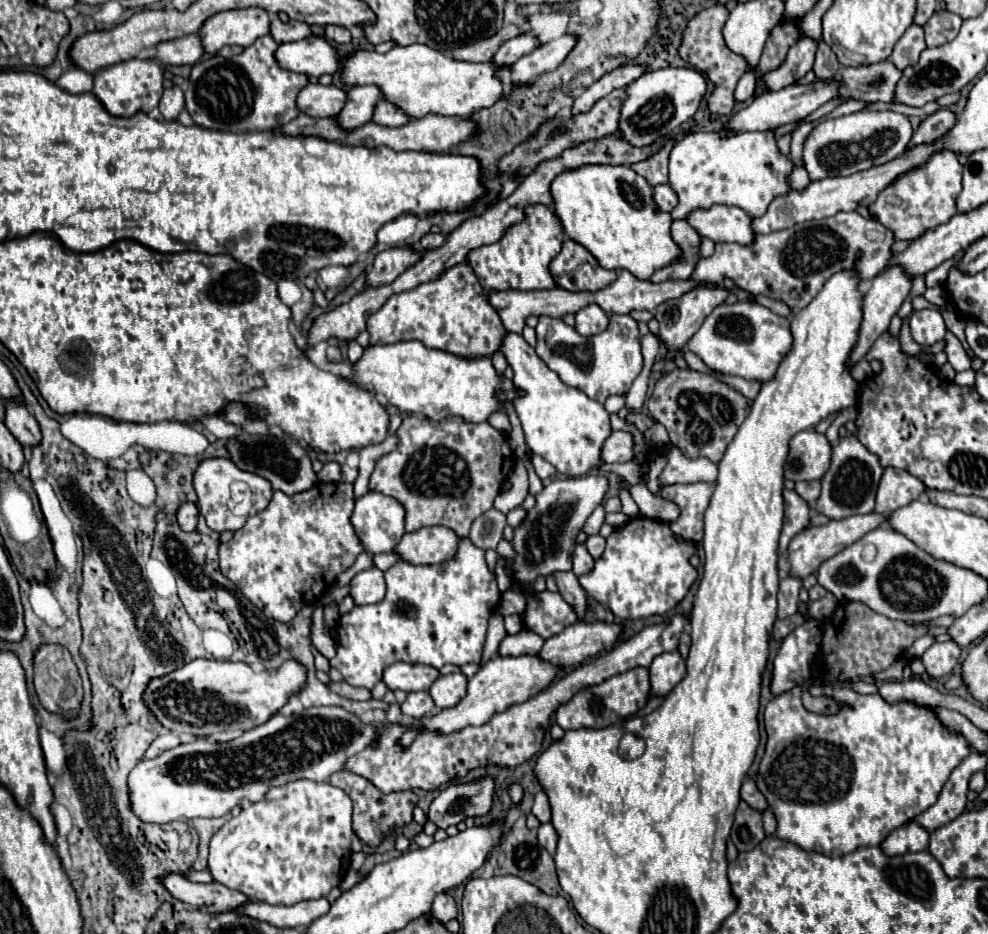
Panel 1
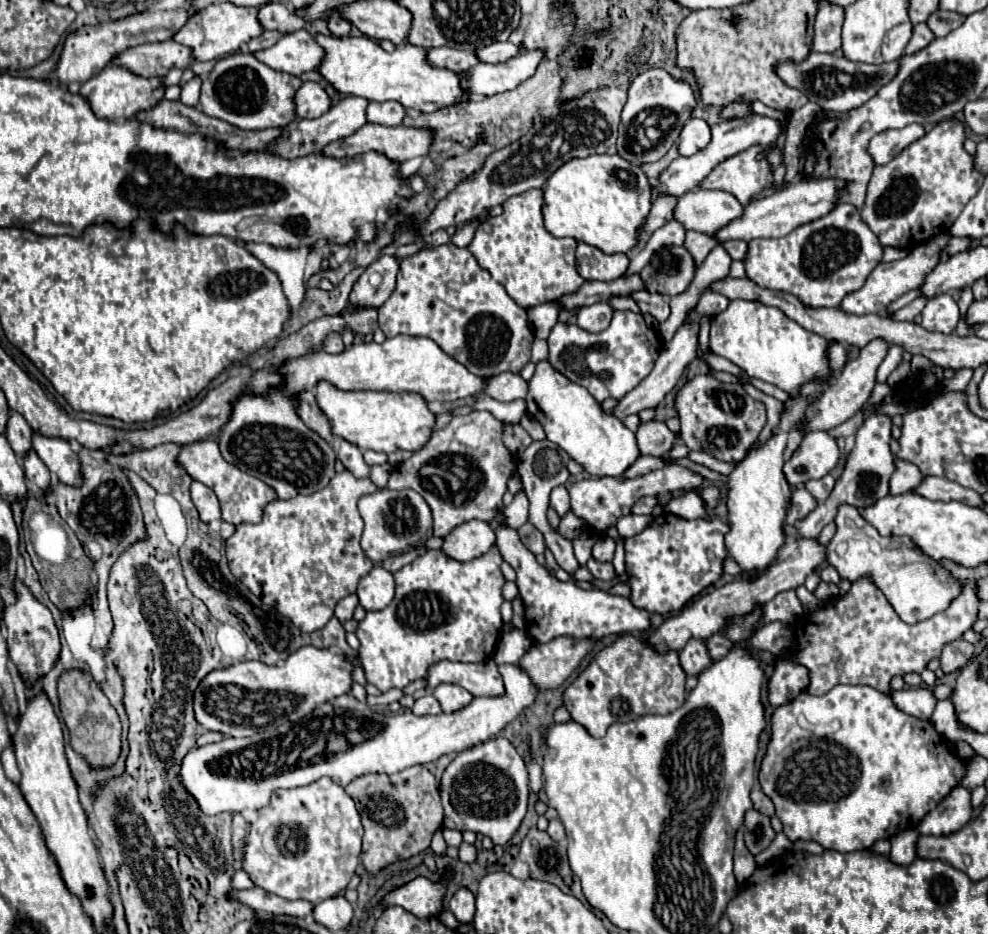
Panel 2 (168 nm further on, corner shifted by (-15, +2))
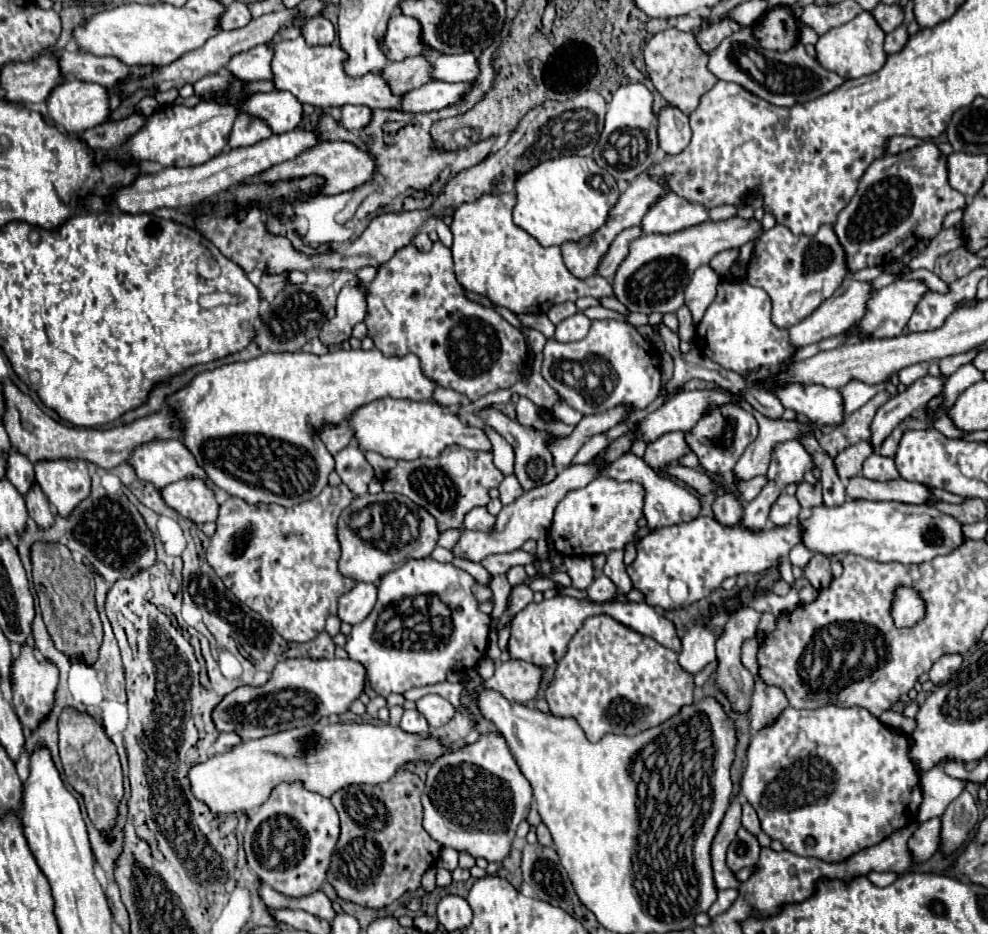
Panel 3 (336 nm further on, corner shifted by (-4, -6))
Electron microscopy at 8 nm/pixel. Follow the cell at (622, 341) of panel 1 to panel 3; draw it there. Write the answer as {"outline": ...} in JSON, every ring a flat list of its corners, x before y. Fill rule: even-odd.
{"outline":[[594,320,588,336,578,342,560,344,550,338,544,346,542,376,566,404,584,416,600,414,620,404,632,410,644,410,658,398,662,388,658,350,644,340,634,326,618,320],[588,372,594,372,602,380,598,394,586,388,584,376]]}

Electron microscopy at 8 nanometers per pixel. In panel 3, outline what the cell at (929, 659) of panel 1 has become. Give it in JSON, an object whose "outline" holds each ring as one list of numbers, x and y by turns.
{"outline":[[946,654,942,656,932,668,930,668,930,680,934,684,944,684,948,678,962,666,962,656,960,654]]}

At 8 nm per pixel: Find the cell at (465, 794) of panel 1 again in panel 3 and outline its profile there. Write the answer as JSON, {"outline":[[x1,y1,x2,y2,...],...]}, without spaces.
{"outline":[[480,734,480,738,462,748,454,748,438,756,428,768,426,786,422,792,422,826,442,846,450,846,458,852,468,852,474,858,486,858,488,862,502,862,514,840,518,824,528,816,532,804,532,786,520,772,512,758,506,740,500,734]]}

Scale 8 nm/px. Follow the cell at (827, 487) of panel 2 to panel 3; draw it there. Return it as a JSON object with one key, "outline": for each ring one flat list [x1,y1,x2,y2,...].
{"outline":[[802,482,798,486,796,498,800,502,802,508,812,508,812,506,820,506,822,504,822,490,818,486,812,486,808,482]]}

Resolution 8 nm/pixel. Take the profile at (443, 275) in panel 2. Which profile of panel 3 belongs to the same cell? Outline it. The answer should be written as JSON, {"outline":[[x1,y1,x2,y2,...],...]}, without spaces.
{"outline":[[434,242,432,250,430,252,420,252,416,250,416,246,404,246,404,250,398,250,384,266,378,268,378,274,376,278,370,282,370,286,366,288,366,318,364,318,364,324,368,328,368,338,372,338,374,346,384,354,384,356,406,356,406,354,416,354,420,358,420,364,422,364,422,374,432,380,434,384,442,386,442,388,452,388,464,396,468,396,468,400,478,400,480,396,486,396,490,392,496,392,496,390,502,390,502,388,512,388,520,378,522,378,522,370,526,366,526,358,528,358,528,348,526,348,526,340,524,340,524,334,514,328,512,324,508,324,494,308,486,308,482,304,476,304,472,300,468,300,464,294,462,294,462,286,456,282,456,276,454,276,454,266,452,266,452,254,450,250,442,244,442,242]]}

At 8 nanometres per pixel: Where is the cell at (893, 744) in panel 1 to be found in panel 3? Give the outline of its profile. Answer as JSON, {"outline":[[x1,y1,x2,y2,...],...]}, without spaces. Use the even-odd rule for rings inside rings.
{"outline":[[830,704,830,706,816,708,816,710,796,710,796,708,788,706,784,710,784,714,780,714,780,718,772,726,766,726,764,730,760,730,752,738,750,748,748,748,748,762,746,762,746,770,744,770,740,788,742,788,742,794,746,796,746,800,758,812,762,830,772,840,782,842,784,850,788,850,792,854,798,854,798,856,820,858,824,862,842,862,842,860,854,856,856,852,868,848,868,846,880,844,888,834,892,834,894,830,904,828,904,826,908,826,910,822,916,820,916,814,918,814,918,808,920,808,920,802,922,802,922,790,920,790,920,776,916,774,916,768,912,766,912,762,908,758,908,746,910,746,910,740,908,740,906,734,900,734,900,732,892,730,890,726,884,726,878,718,872,718,872,714,868,714,868,710,864,710,860,706,854,706,854,708,838,708,838,706,832,706],[788,730,798,730,798,738,790,746,788,746],[808,836,814,836,816,838,816,844,814,846,808,846,806,844,806,838]]}

